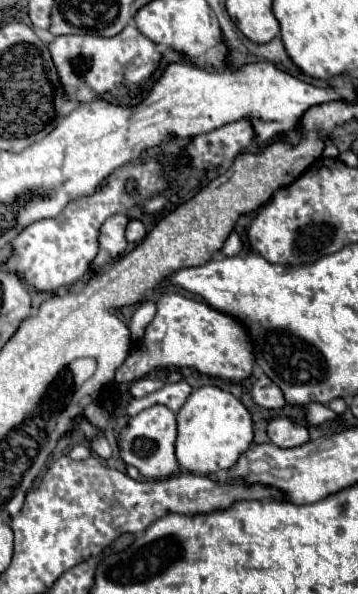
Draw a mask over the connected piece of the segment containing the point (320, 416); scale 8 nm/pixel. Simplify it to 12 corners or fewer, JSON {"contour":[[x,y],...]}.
{"contour":[[311,402],[305,408],[309,426],[337,418],[325,404]]}

